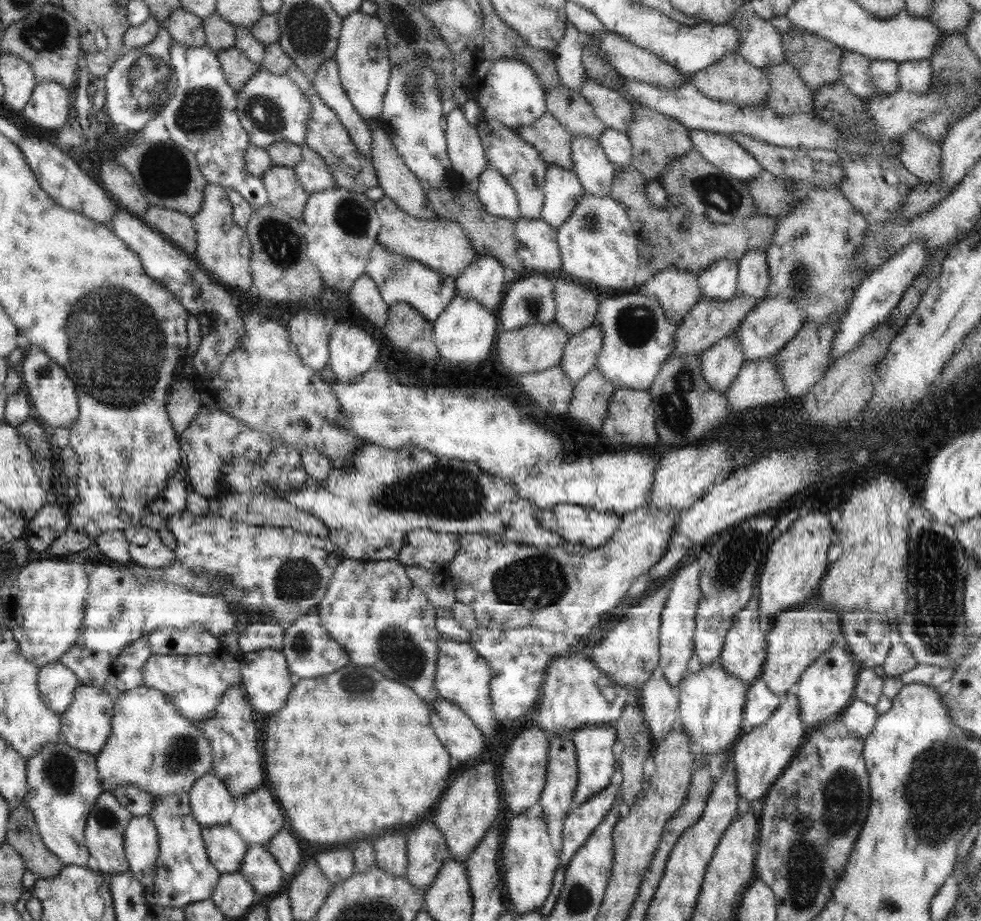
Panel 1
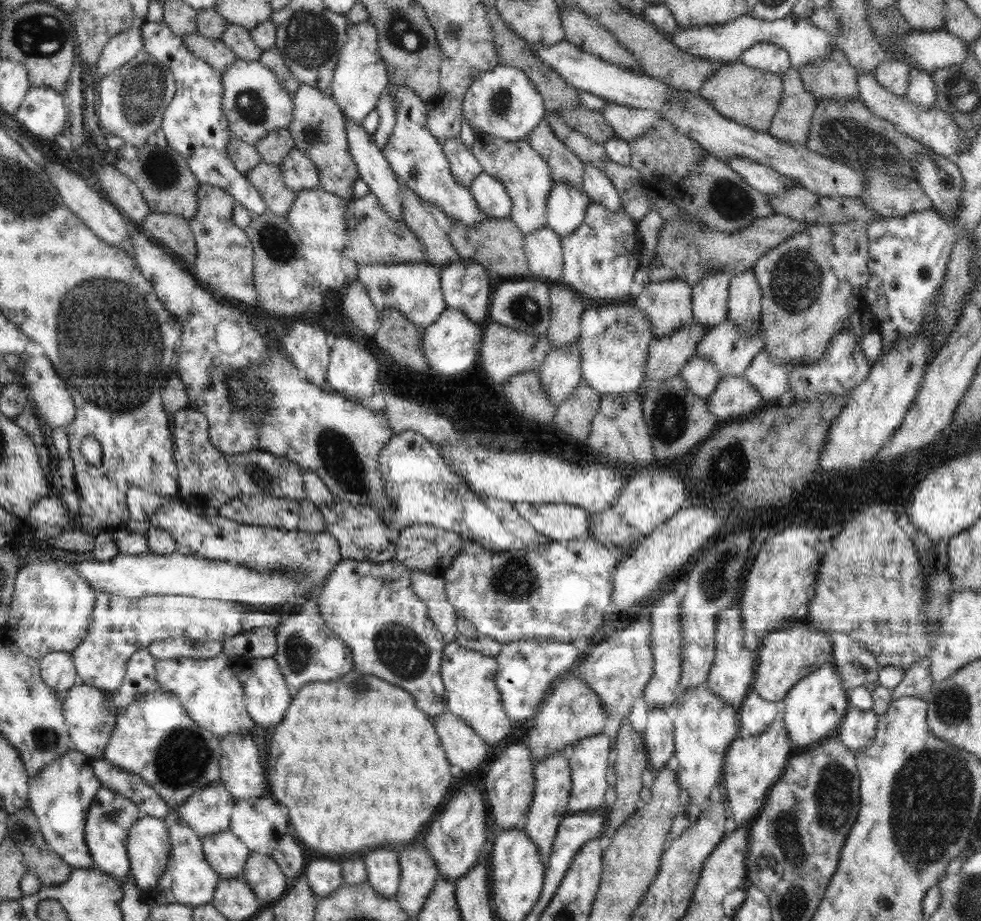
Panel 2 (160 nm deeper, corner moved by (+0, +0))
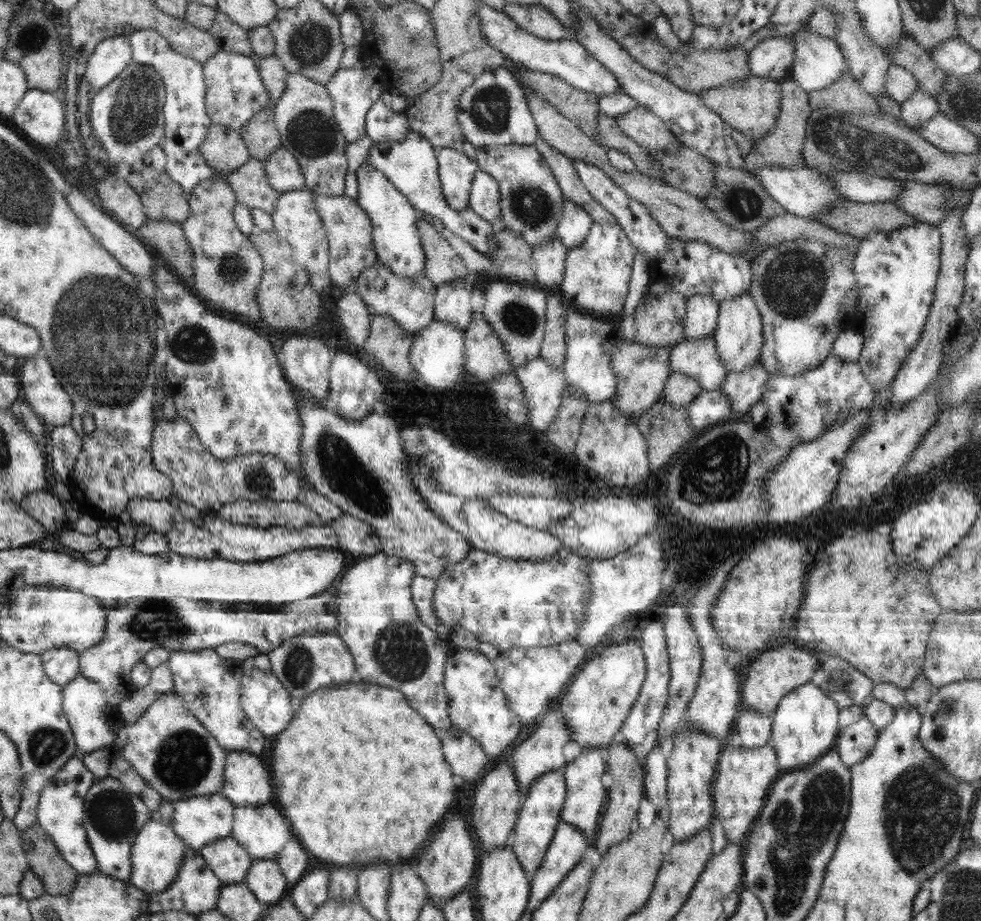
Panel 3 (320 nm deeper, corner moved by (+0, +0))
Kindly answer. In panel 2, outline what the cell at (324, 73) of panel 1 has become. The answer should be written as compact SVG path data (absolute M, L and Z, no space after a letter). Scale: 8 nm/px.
M347 118L345 130L349 151L356 163L359 178L366 182L370 192L378 199L380 207L392 220L404 221L398 198L398 179L383 152L376 145L375 138L367 134L360 123L354 123Z

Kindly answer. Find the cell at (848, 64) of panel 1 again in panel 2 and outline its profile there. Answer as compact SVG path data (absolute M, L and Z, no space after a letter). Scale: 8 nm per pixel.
M873 72L857 73L856 86L858 86L859 100L876 116L894 124L902 134L929 146L933 152L944 157L954 158L959 154L959 148L961 148L961 142L963 142L962 129L956 125L949 114L935 107L924 110L924 108L919 108L910 102L905 95L891 94L880 86Z

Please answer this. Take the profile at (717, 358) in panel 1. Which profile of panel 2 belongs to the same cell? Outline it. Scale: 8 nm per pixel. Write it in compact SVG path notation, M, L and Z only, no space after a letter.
M696 354L687 360L679 376L683 378L690 392L702 398L712 394L722 378L716 367L707 358Z

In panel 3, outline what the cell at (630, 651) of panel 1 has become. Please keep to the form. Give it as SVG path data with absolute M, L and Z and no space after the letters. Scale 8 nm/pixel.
M640 639L637 642L630 640L620 646L608 646L606 656L602 652L602 654L594 656L590 662L585 661L584 668L576 676L573 676L565 688L564 695L557 701L569 730L571 730L571 740L580 744L582 748L609 747L614 741L615 734L627 719L632 705L636 704L646 676L644 653L639 644Z

